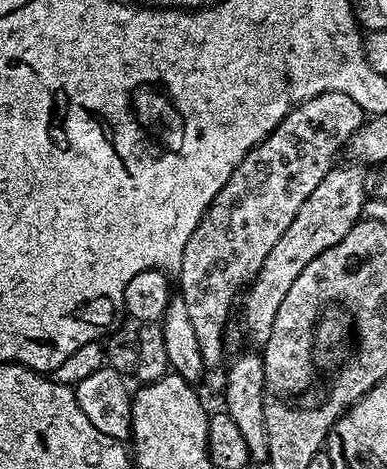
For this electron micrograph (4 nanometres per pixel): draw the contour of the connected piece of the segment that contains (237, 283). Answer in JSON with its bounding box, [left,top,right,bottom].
[179,91,365,368]

